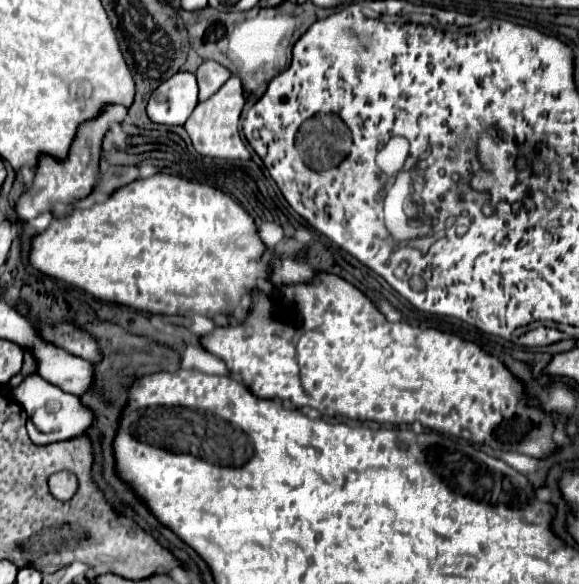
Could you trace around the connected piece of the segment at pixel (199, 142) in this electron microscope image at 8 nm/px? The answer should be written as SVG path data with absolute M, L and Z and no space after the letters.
M230 77L216 95L212 95L208 101L198 103L192 115L188 117L184 129L188 131L194 149L202 157L210 157L210 159L250 159L250 151L242 143L238 133L238 119L242 109L244 109L242 83L238 77Z

